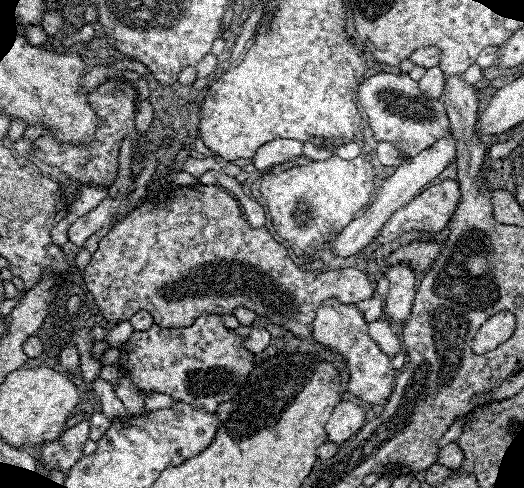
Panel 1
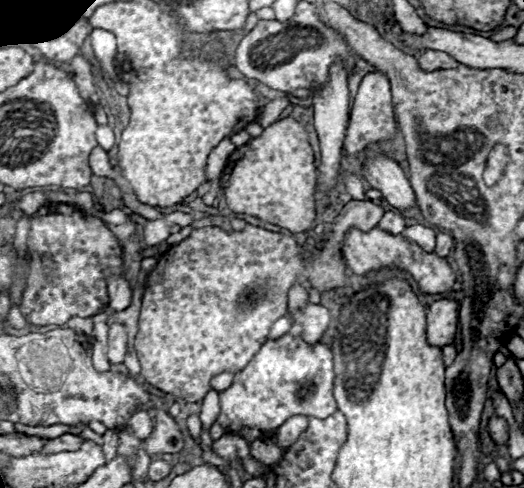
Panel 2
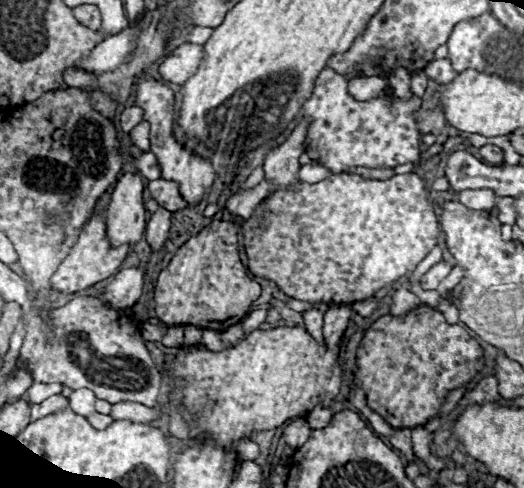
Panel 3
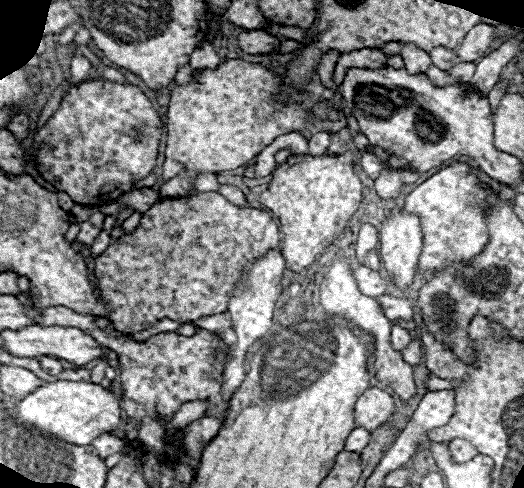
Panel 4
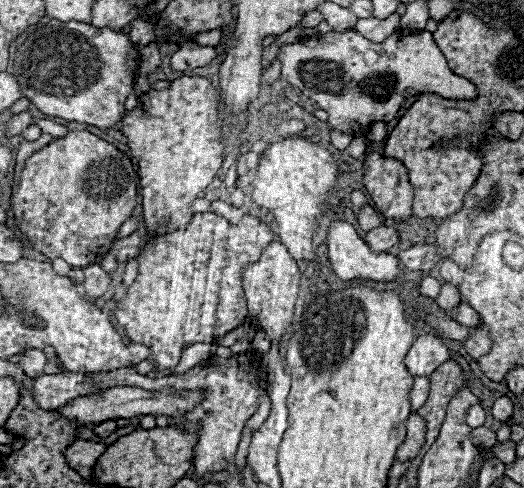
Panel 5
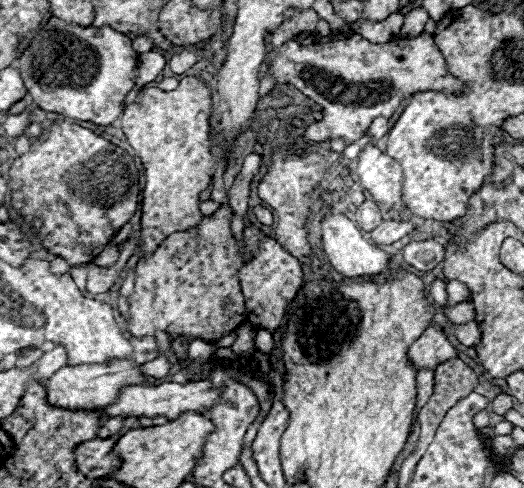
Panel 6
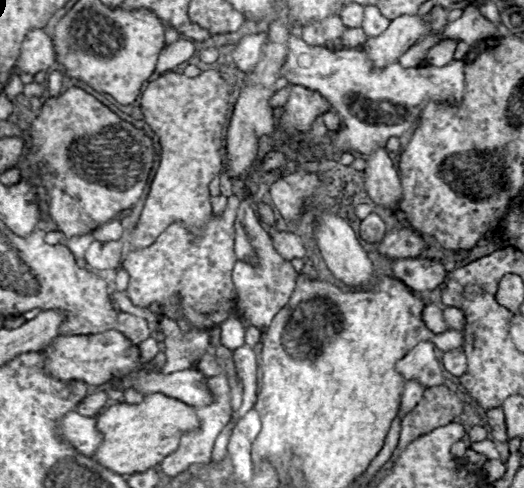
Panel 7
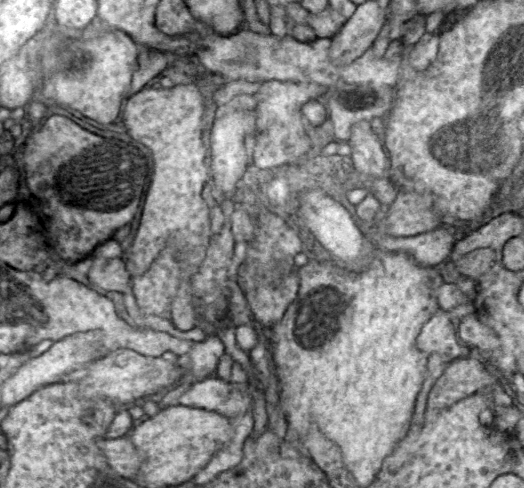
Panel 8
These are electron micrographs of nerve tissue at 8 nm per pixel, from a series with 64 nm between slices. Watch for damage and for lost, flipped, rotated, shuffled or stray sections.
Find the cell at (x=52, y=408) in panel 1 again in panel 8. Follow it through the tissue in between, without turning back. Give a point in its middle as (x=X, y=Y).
(x=179, y=443)

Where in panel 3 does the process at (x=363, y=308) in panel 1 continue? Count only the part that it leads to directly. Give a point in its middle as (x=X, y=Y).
(x=146, y=162)

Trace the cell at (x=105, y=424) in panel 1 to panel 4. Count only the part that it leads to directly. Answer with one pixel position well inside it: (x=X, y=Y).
(x=107, y=445)

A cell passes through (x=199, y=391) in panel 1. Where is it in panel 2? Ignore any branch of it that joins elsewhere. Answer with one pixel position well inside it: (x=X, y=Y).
(x=288, y=378)

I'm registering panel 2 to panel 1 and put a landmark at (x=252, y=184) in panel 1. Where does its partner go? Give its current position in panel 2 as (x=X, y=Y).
(x=215, y=205)

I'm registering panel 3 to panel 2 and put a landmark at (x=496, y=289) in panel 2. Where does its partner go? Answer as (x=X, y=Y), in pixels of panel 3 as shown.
(x=126, y=49)

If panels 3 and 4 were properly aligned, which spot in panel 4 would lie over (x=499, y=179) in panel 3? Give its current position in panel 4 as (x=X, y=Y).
(x=36, y=341)

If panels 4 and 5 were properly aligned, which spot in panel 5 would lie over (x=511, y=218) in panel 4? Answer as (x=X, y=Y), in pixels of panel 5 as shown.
(x=488, y=137)

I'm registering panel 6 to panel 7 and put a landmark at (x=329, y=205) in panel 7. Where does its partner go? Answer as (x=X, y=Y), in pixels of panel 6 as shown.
(x=323, y=196)

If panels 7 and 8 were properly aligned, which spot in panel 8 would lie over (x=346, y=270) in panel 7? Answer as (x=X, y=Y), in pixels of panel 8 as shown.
(x=349, y=258)

